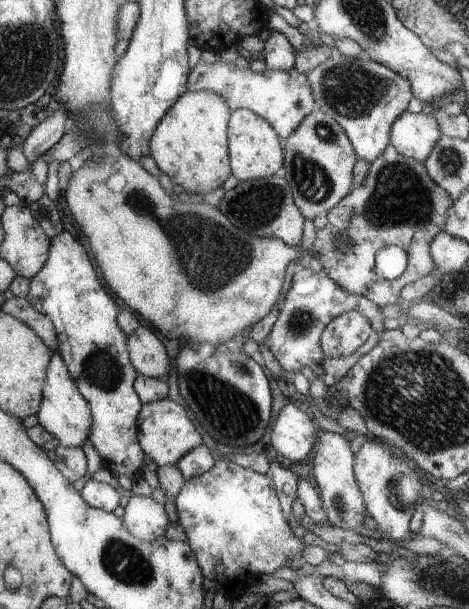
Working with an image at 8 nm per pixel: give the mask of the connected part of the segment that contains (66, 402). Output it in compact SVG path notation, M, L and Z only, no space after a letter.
M50 350L52 356L45 375L44 399L41 401L41 409L36 416L39 419L39 425L52 434L58 440L59 445L81 447L82 441L89 435L90 426L93 424L92 410L77 388L77 382L73 380L60 350Z

